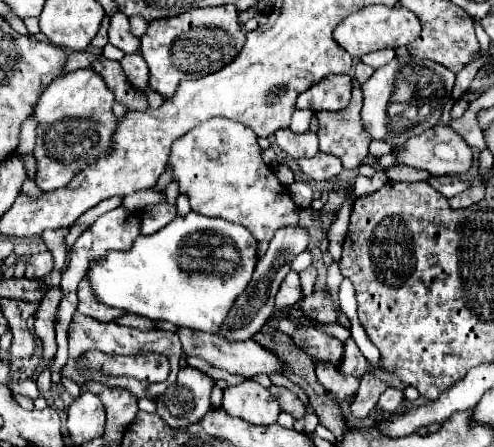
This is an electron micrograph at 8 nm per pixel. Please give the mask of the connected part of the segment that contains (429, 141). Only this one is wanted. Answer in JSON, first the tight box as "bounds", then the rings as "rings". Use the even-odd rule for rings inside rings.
{"bounds":[393,123,473,177],"rings":[[[437,123],[433,129],[427,129],[419,137],[411,137],[407,145],[393,151],[397,155],[397,163],[429,171],[435,177],[437,175],[463,175],[463,173],[469,173],[473,167],[473,149],[449,125],[441,125],[441,123]]]}

